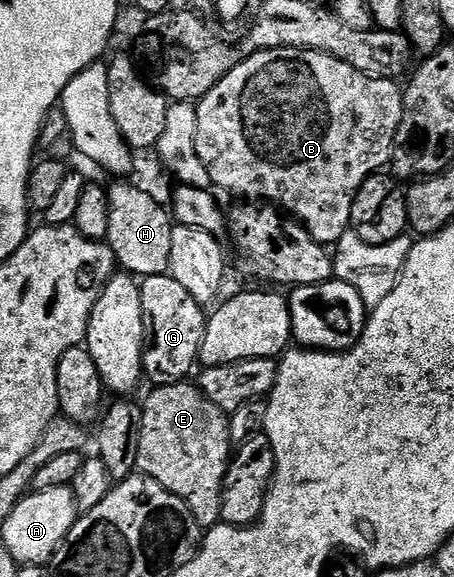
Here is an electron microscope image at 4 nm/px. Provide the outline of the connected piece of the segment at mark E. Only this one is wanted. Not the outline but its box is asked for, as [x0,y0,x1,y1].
[137,382,232,530]

